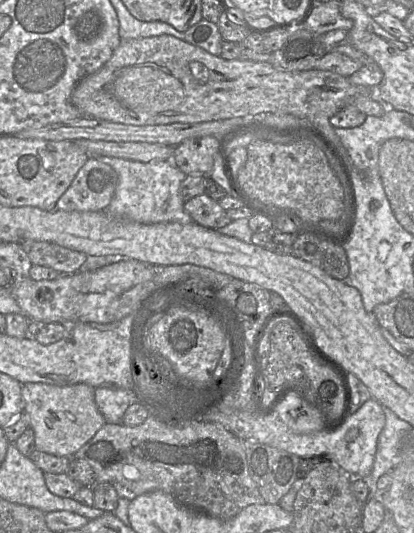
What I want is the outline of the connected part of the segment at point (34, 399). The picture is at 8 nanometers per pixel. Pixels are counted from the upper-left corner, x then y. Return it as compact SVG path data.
M44 383L22 384L24 412L30 418L35 435L35 448L39 451L72 458L101 429L106 421L95 402L94 387L79 383L55 386Z

